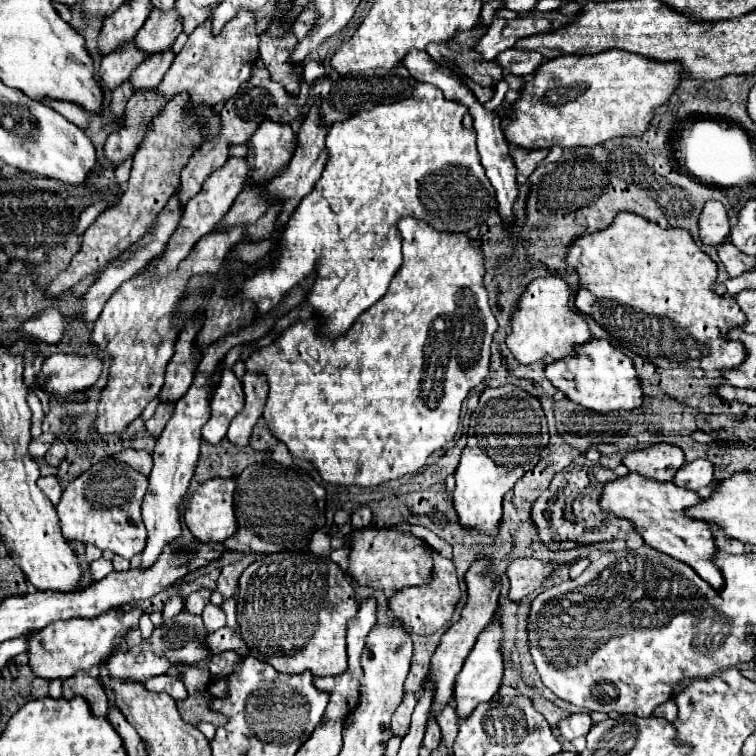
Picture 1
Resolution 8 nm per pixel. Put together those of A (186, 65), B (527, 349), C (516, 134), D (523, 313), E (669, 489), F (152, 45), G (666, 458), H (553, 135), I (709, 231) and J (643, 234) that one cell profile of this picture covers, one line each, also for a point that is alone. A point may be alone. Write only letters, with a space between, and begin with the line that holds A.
A
B D
C H
E
F
G
I
J

